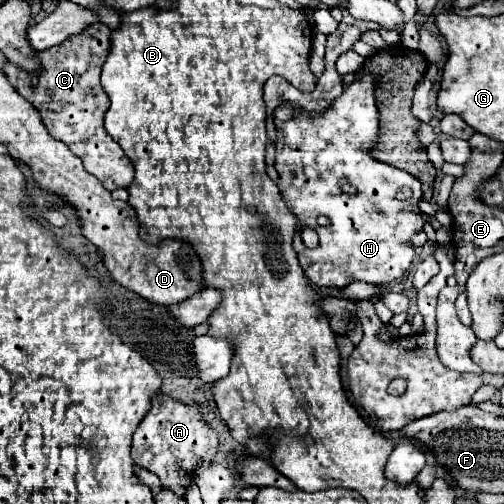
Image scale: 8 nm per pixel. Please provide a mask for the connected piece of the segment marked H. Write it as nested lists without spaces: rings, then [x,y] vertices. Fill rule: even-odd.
[[[366,73],[360,81],[344,85],[340,97],[332,101],[328,109],[322,113],[308,113],[306,109],[292,107],[288,101],[282,101],[274,109],[274,125],[278,129],[278,143],[276,143],[276,171],[280,173],[280,191],[288,203],[288,207],[298,217],[298,229],[312,227],[320,237],[320,247],[308,249],[300,235],[294,237],[294,249],[300,259],[300,267],[304,275],[318,287],[344,287],[352,281],[366,281],[372,285],[382,285],[400,279],[412,259],[414,247],[410,237],[422,231],[424,221],[418,211],[410,207],[418,207],[422,191],[420,181],[388,163],[376,161],[372,157],[372,149],[380,135],[378,123],[378,107],[374,99],[378,75]],[[318,215],[326,215],[330,225],[318,227]]]

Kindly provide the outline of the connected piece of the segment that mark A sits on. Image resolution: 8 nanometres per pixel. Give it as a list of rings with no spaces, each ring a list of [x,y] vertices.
[[[158,395],[154,401],[152,401],[152,409],[146,413],[144,421],[138,425],[136,433],[134,433],[134,441],[132,441],[132,459],[136,465],[156,473],[162,481],[162,485],[166,489],[172,489],[178,497],[184,497],[184,491],[186,491],[186,485],[190,483],[192,479],[192,471],[196,469],[198,461],[200,459],[214,459],[216,455],[216,449],[218,449],[218,437],[216,433],[210,429],[210,425],[200,417],[200,413],[194,409],[194,407],[188,407],[188,405],[182,405],[178,401],[174,401],[172,397],[166,397],[166,395]]]

